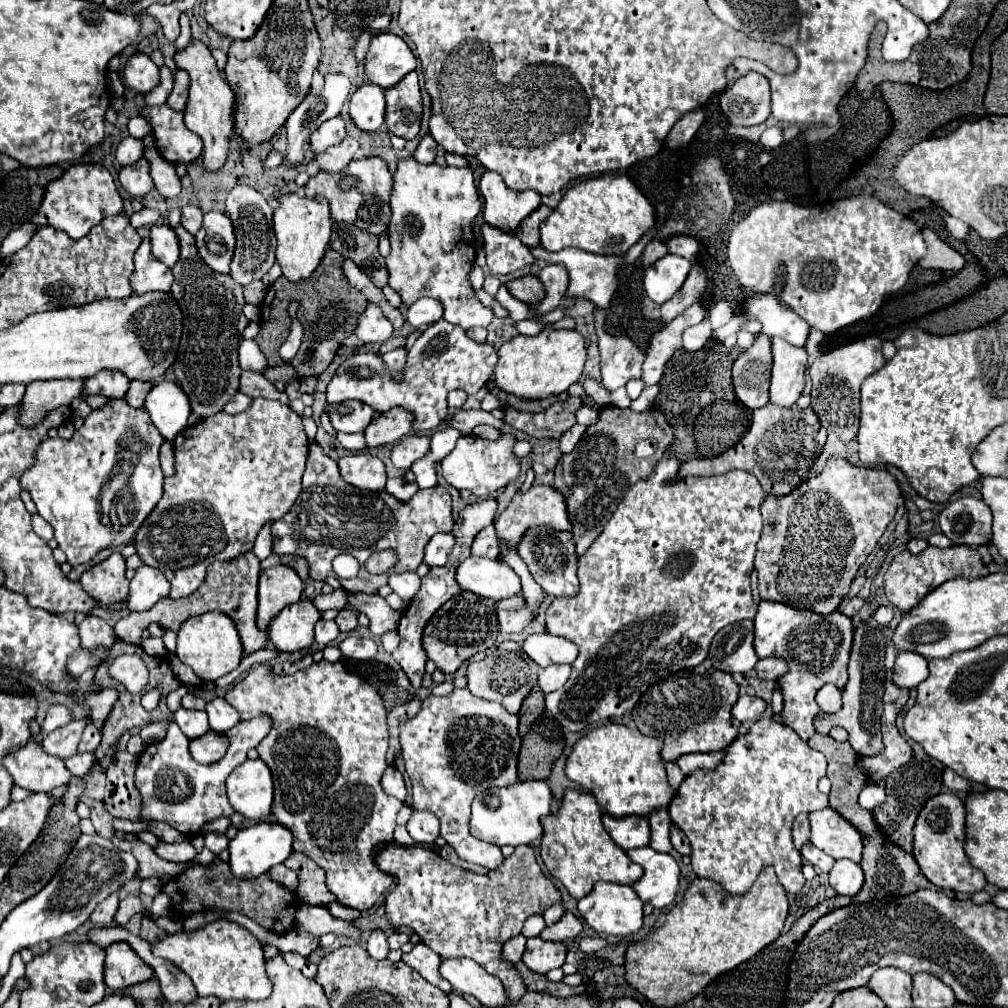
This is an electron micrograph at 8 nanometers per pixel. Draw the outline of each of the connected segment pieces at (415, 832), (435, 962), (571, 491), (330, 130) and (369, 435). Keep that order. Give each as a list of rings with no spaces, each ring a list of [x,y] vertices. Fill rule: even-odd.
[[[413,812],[407,822],[407,832],[417,844],[433,844],[439,836],[439,820],[431,812]]]
[[[415,944],[415,948],[409,954],[403,954],[403,962],[407,962],[411,968],[415,968],[427,982],[431,982],[433,986],[439,986],[443,992],[451,992],[451,984],[439,974],[439,966],[441,966],[441,956],[435,954],[433,950],[429,950],[425,944]]]
[[[605,406],[599,412],[599,422],[587,428],[581,442],[577,442],[575,450],[559,458],[555,466],[553,488],[565,496],[567,514],[573,526],[579,556],[601,534],[603,524],[613,516],[617,504],[625,496],[625,490],[635,482],[639,482],[641,478],[649,476],[655,462],[663,456],[665,448],[671,442],[673,442],[673,430],[661,412],[657,410],[633,412],[629,408],[623,410],[615,406]],[[645,438],[657,440],[657,452],[649,458],[637,458],[633,450]]]
[[[335,116],[327,122],[323,122],[309,138],[309,144],[311,144],[311,150],[315,154],[321,154],[325,152],[329,146],[335,146],[337,142],[341,142],[345,138],[345,124],[343,124],[343,118],[341,116]]]
[[[393,408],[383,412],[381,416],[373,418],[371,424],[365,428],[365,442],[369,448],[385,446],[399,442],[403,436],[411,432],[411,414],[403,408]]]

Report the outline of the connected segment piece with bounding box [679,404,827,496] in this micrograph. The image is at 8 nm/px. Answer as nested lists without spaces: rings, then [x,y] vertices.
[[[767,404],[755,412],[751,412],[751,424],[745,436],[727,452],[713,456],[713,458],[699,458],[699,460],[687,460],[679,468],[679,476],[717,476],[725,474],[729,470],[747,470],[757,476],[763,490],[771,496],[783,496],[793,492],[799,484],[803,484],[805,476],[809,474],[813,462],[821,454],[827,432],[819,426],[819,420],[815,418],[811,408],[777,408],[773,404]]]

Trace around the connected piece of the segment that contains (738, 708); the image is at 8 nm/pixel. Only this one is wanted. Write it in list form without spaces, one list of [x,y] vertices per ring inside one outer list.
[[[739,696],[739,702],[735,702],[731,714],[735,720],[739,722],[745,722],[745,720],[759,720],[763,710],[765,710],[765,700],[759,698],[759,696]]]

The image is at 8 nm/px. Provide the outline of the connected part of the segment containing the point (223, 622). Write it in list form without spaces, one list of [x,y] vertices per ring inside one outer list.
[[[207,612],[201,616],[191,616],[181,624],[181,630],[177,632],[177,656],[183,664],[191,666],[193,672],[209,682],[209,680],[217,680],[225,674],[229,674],[231,670],[235,670],[243,658],[243,650],[241,650],[241,640],[237,634],[237,628],[233,624],[233,620],[223,614],[223,612]]]

